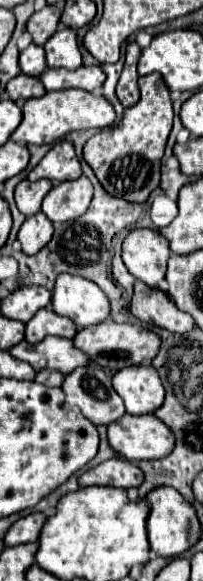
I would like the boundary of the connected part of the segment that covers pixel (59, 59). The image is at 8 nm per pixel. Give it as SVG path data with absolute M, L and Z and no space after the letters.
M61 26L47 42L45 42L47 66L49 68L67 68L75 70L81 66L81 52L77 46L77 30Z

